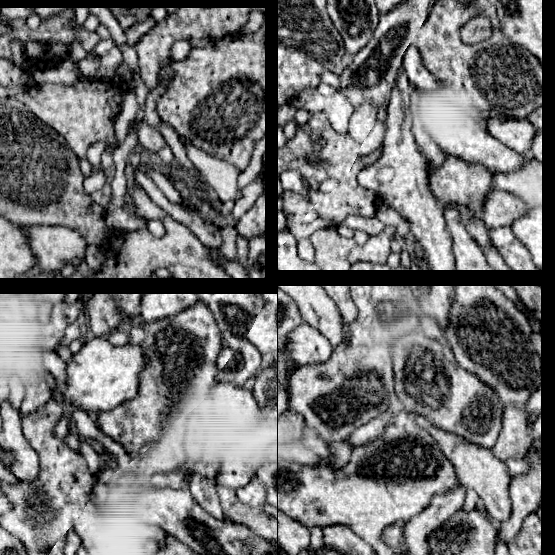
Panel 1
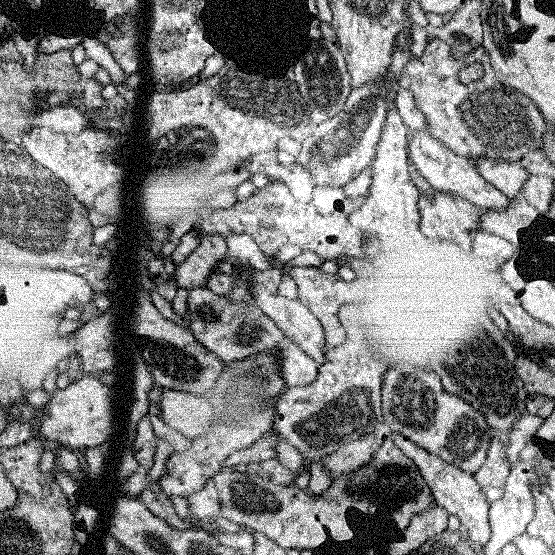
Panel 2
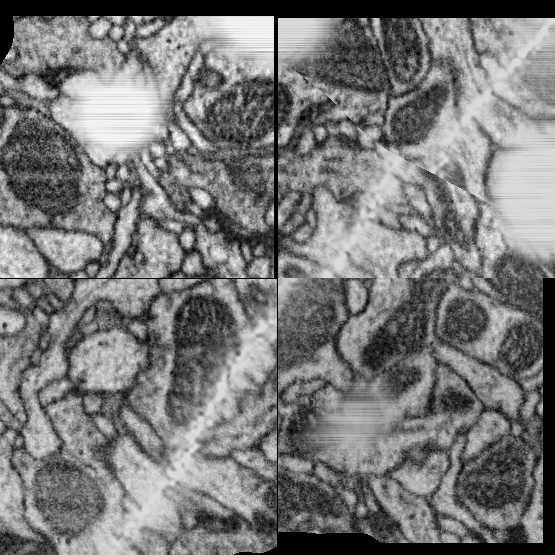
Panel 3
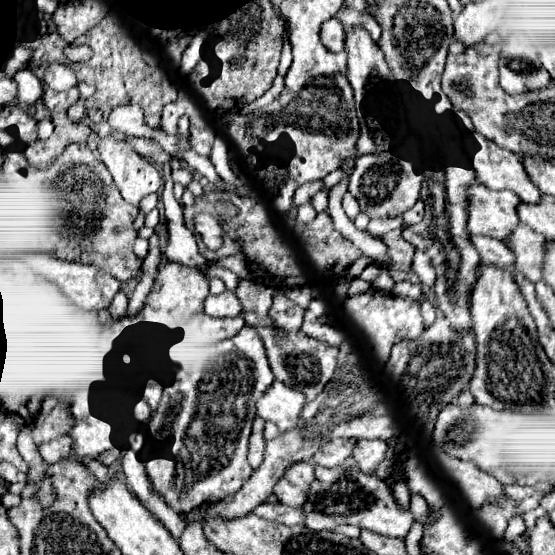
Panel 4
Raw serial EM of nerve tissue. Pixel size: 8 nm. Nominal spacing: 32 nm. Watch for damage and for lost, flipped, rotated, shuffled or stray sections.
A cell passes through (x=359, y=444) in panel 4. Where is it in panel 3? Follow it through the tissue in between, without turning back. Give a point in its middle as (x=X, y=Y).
(x=329, y=399)

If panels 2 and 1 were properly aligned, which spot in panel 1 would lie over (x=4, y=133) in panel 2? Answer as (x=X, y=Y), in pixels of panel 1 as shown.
(x=9, y=91)

